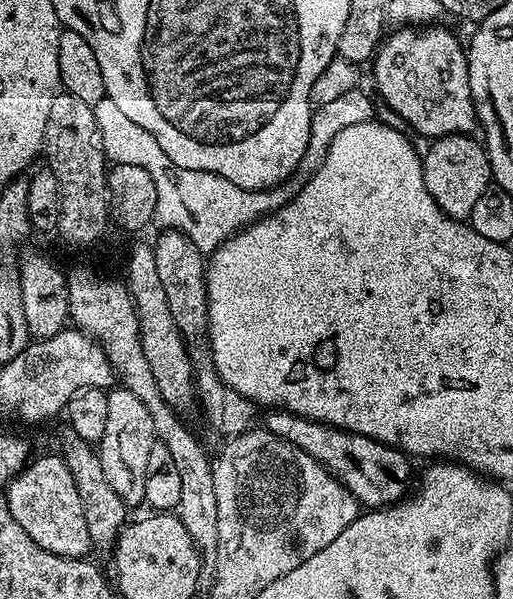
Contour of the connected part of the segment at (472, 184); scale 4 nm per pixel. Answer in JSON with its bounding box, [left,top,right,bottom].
[421,134,492,219]

